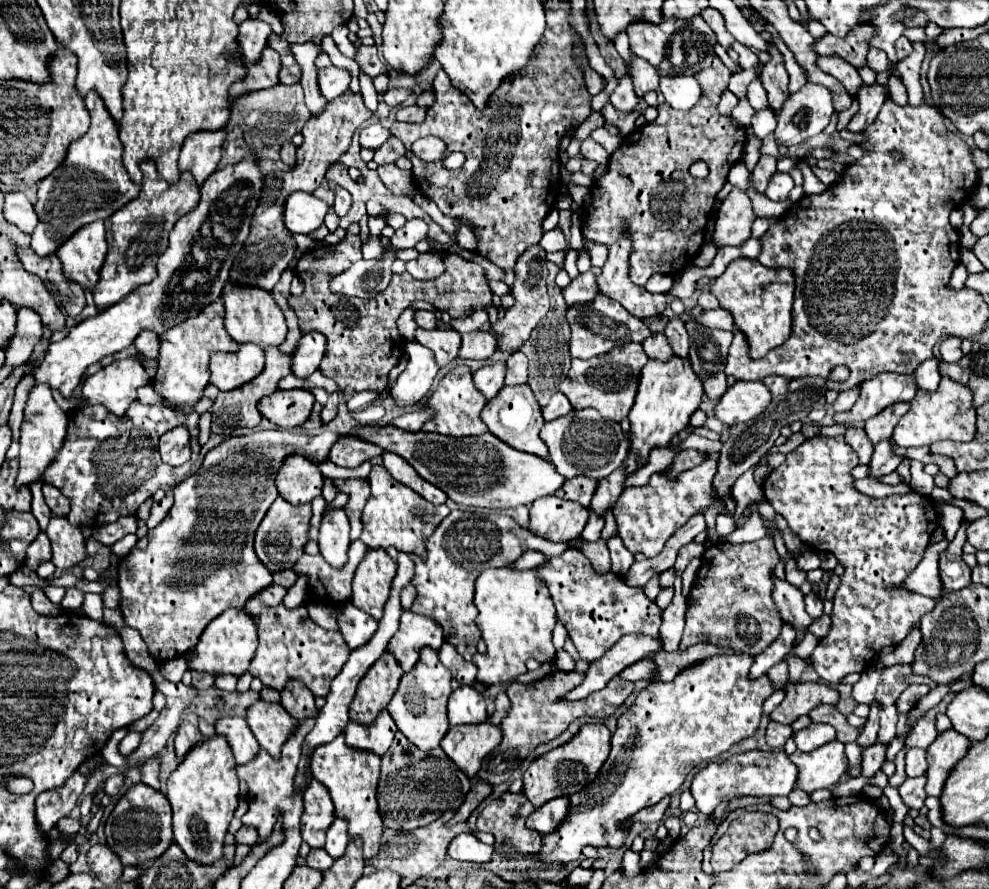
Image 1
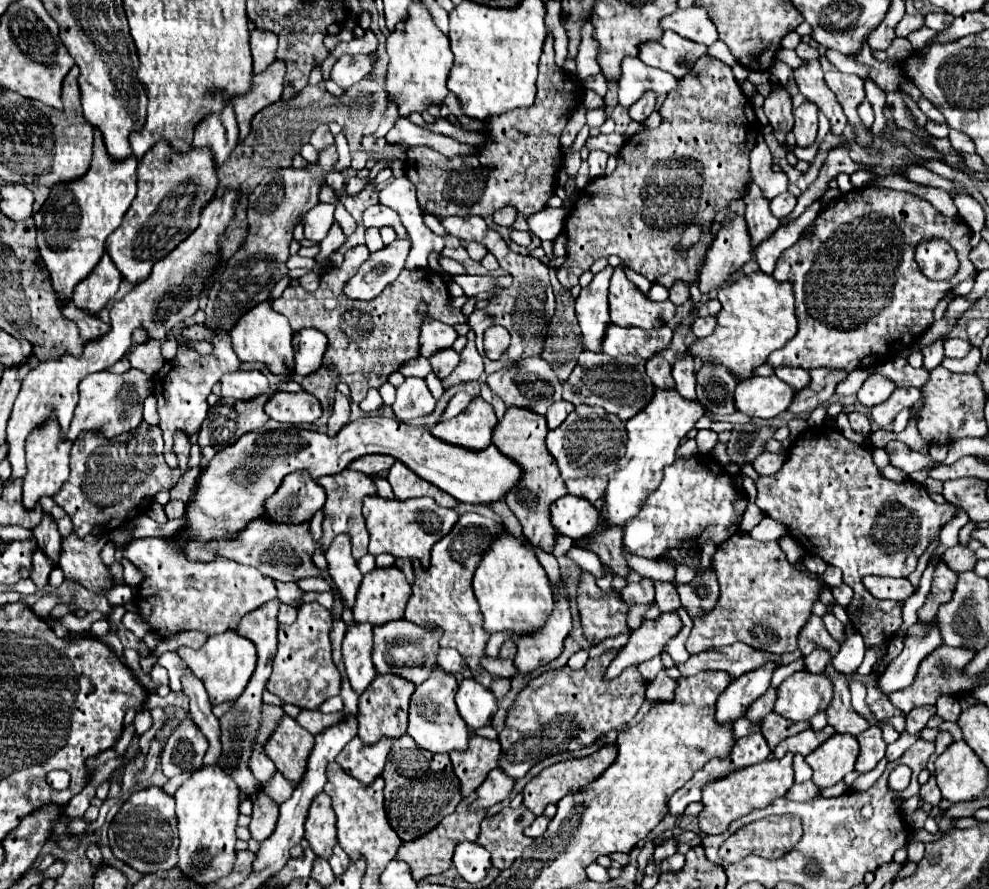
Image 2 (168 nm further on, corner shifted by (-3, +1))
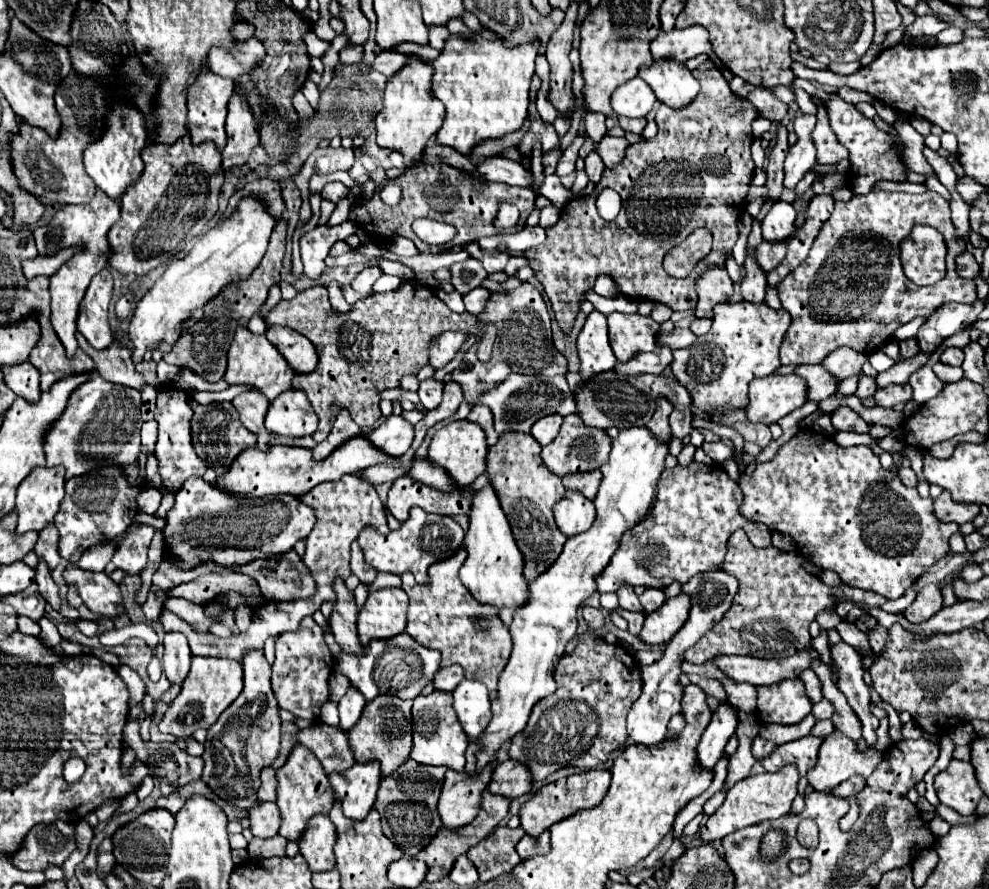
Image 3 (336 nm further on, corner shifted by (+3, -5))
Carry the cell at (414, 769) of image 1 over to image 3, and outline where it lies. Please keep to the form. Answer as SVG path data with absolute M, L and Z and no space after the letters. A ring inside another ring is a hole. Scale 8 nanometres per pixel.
M407 759L399 765L391 775L385 775L381 779L381 787L377 793L375 807L381 813L383 833L405 853L405 855L417 855L429 839L433 839L435 831L441 827L441 817L437 811L437 801L443 787L445 767L431 767L421 765L413 759Z

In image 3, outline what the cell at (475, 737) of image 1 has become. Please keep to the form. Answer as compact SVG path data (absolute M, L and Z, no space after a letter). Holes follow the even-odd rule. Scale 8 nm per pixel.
M487 765L485 771L479 771L475 775L447 769L445 781L443 781L443 793L437 807L443 827L449 827L449 829L463 827L477 815L481 805L481 793L489 785L491 771L493 771L493 765Z

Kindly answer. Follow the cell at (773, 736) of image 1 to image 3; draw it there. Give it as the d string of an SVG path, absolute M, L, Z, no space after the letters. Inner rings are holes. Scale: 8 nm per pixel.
M809 715L801 723L795 723L793 727L781 727L777 723L763 723L761 729L759 729L759 737L767 739L775 745L783 745L783 743L789 743L789 741L795 741L795 739L801 739L801 737L809 735L813 725L815 725L813 715Z

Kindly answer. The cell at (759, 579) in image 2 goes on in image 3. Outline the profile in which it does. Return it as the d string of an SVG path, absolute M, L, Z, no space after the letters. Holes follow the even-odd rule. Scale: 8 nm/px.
M735 531L727 543L727 555L719 567L727 575L733 575L739 581L739 591L733 599L731 609L725 617L709 631L707 637L701 637L699 643L685 651L685 661L701 665L715 655L751 655L751 657L789 657L797 651L803 651L809 643L809 623L819 611L829 605L835 605L839 599L861 601L869 611L871 607L881 607L887 599L873 591L863 591L851 585L827 587L817 575L807 573L801 567L799 553L779 551L775 547L759 549L755 547L745 531Z

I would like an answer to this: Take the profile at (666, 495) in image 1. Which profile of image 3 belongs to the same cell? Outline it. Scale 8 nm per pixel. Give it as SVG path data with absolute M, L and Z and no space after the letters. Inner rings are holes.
M693 461L689 467L667 469L657 487L657 501L647 519L621 537L611 563L595 577L599 593L613 593L621 583L657 589L669 587L673 581L687 583L693 575L721 565L725 543L737 529L743 529L753 545L773 547L771 531L741 515L741 489L729 479L723 467Z

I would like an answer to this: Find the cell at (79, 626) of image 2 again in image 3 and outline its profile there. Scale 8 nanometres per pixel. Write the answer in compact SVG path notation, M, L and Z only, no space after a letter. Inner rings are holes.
M19 617L19 629L23 631L23 633L31 633L31 635L39 635L41 633L41 627L39 627L39 623L37 621L33 621L33 619L29 619L29 617Z

